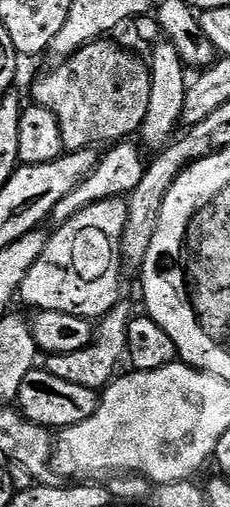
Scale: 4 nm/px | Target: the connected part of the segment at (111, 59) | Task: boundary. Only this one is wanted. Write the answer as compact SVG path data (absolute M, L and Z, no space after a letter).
M109 38L97 39L80 48L75 55L67 55L59 67L54 67L43 79L34 83L33 102L44 109L56 113L60 121L60 133L64 137L66 151L85 151L101 148L101 143L113 145L131 138L133 133L141 132L142 122L148 114L148 93L150 92L150 69L145 58L133 55L114 43Z

